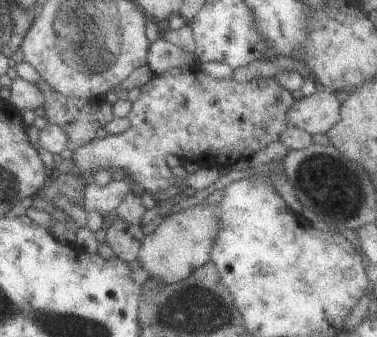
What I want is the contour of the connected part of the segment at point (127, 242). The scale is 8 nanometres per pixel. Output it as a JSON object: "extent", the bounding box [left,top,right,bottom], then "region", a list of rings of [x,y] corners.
{"extent":[104,224,144,263],"region":[[[112,224],[105,230],[104,243],[111,248],[115,258],[126,263],[133,261],[144,236],[141,228],[139,225],[128,224],[126,227],[117,227],[116,224]]]}

